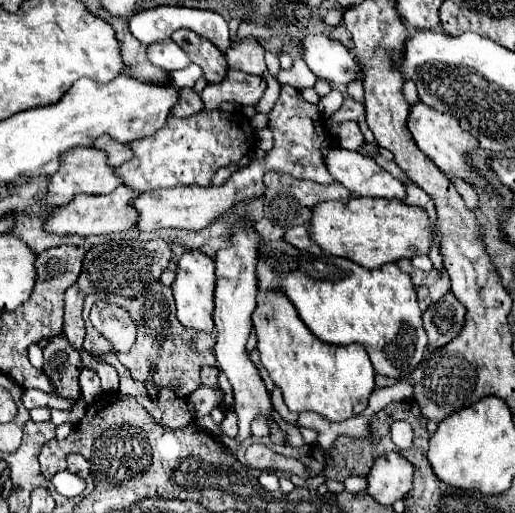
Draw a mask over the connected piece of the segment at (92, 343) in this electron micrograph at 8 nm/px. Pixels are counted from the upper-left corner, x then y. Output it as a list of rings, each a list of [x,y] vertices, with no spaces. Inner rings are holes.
[[[91,295],[87,297],[85,307],[83,307],[83,319],[85,319],[85,325],[87,325],[87,337],[85,337],[85,343],[83,343],[85,345],[85,351],[89,351],[89,353],[109,353],[111,351],[111,345],[91,325],[91,321],[89,321],[89,309],[91,309]]]

